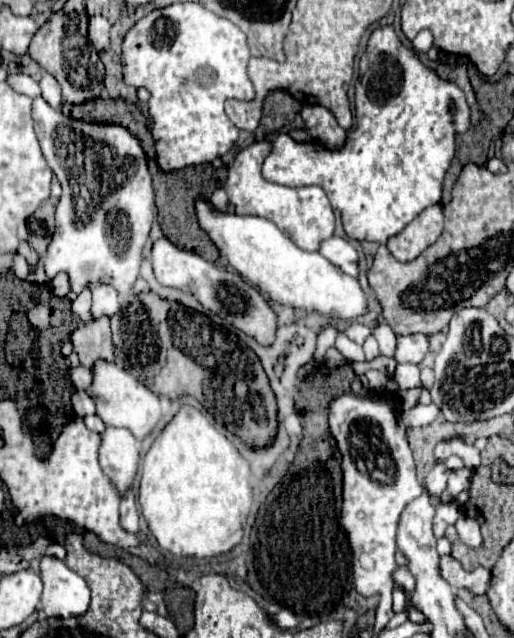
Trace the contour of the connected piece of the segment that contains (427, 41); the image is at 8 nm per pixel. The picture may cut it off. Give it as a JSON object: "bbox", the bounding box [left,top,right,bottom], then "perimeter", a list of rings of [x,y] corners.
{"bbox":[411,30,433,52],"perimeter":[[[421,30],[411,44],[413,44],[415,52],[427,52],[433,46],[433,36],[429,30]]]}

